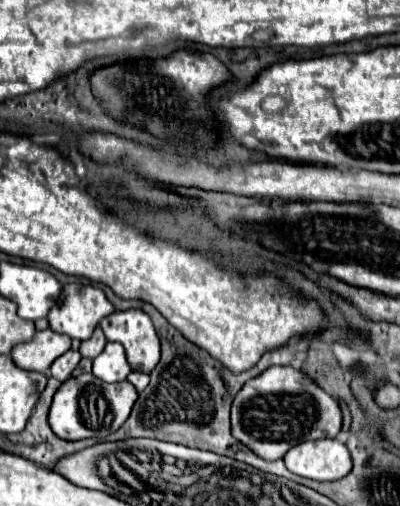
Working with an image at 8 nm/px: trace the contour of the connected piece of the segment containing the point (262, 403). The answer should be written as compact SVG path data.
M272 366L264 370L260 376L252 378L244 384L238 396L232 402L232 434L240 442L244 442L250 450L254 450L264 460L278 460L282 458L292 446L304 440L318 440L318 438L336 438L342 428L342 410L336 398L324 392L306 372L296 370L292 366Z

